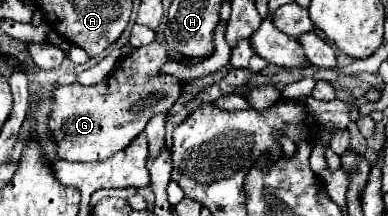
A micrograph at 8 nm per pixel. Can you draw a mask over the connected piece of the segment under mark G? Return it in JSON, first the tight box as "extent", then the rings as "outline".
{"extent":[49,42,185,162],"outline":[[[151,42],[121,58],[111,74],[95,86],[59,86],[49,114],[49,138],[57,146],[57,156],[69,162],[105,160],[129,146],[153,114],[169,112],[171,106],[177,104],[185,84],[169,74],[161,74],[165,62],[169,62],[167,50]]]}

